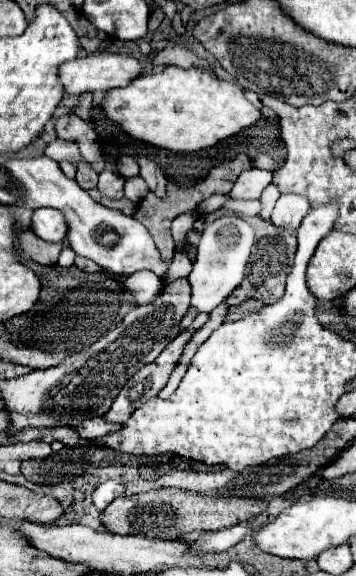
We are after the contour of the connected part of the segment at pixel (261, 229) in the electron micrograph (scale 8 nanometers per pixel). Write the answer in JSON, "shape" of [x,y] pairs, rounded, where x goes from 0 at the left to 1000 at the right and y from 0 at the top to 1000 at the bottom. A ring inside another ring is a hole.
{"shape":[[[716,375],[716,403],[722,403],[722,417],[728,417],[728,434],[711,434],[711,448],[699,448],[694,479],[677,490],[677,497],[638,517],[643,528],[677,528],[694,517],[728,517],[744,528],[761,528],[761,524],[772,524],[772,517],[789,517],[789,510],[801,503],[801,483],[823,462],[823,441],[834,434],[834,413],[823,410],[817,399],[772,392],[767,385],[739,382],[728,375]],[[739,486],[761,490],[761,497],[739,497],[733,493]]]}

